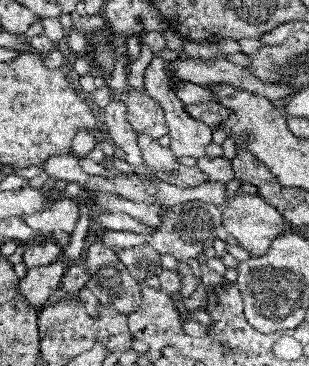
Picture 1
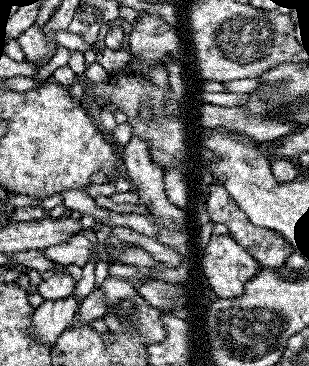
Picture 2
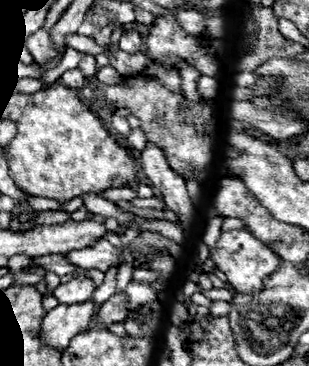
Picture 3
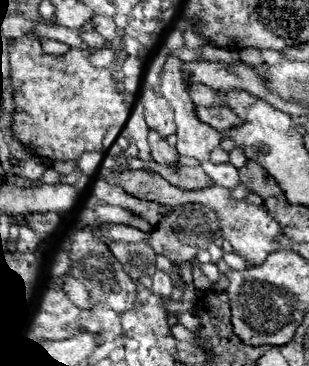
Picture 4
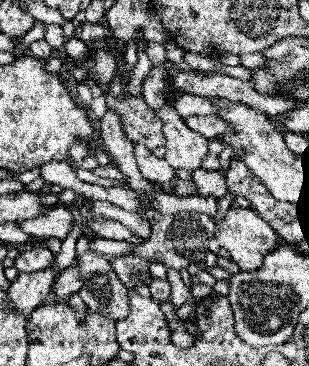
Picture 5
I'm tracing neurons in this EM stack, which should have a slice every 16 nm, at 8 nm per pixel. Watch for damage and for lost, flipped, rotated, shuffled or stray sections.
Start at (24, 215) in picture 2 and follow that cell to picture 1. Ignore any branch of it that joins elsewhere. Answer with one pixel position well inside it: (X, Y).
(14, 182)

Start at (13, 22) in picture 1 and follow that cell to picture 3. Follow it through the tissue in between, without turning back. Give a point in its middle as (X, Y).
(39, 43)

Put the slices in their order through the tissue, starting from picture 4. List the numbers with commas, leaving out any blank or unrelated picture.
4, 1, 5, 2, 3

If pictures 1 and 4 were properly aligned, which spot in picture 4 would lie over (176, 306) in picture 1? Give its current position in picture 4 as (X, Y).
(166, 307)

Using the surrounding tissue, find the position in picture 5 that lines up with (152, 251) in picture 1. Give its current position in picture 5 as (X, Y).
(144, 261)

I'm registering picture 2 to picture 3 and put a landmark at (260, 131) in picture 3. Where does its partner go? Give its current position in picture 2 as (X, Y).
(245, 135)

